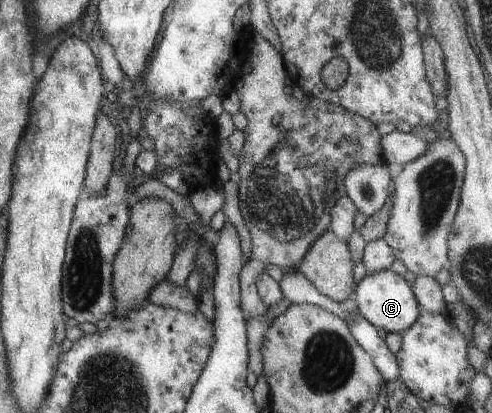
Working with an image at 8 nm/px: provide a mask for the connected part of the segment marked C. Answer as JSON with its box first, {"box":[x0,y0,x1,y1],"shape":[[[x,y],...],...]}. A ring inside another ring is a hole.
{"box":[354,268,420,333],"shape":[[[390,268],[366,274],[356,284],[354,295],[358,313],[376,329],[384,329],[386,333],[403,333],[420,313],[420,307],[408,283]]]}

